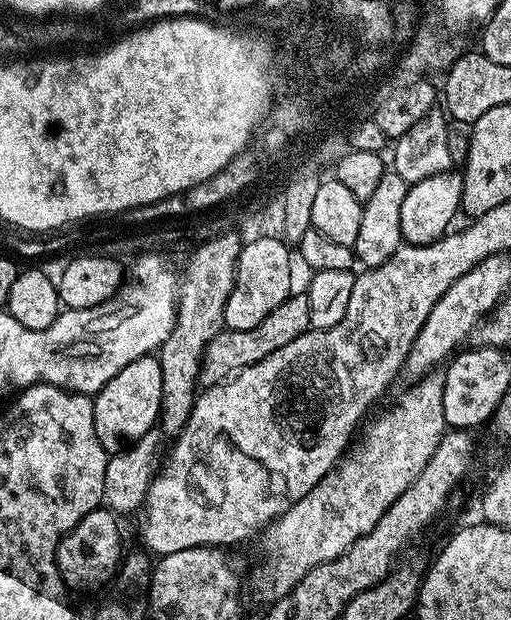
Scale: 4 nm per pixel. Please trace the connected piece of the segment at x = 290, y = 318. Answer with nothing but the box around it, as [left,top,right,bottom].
[200,293,311,387]

